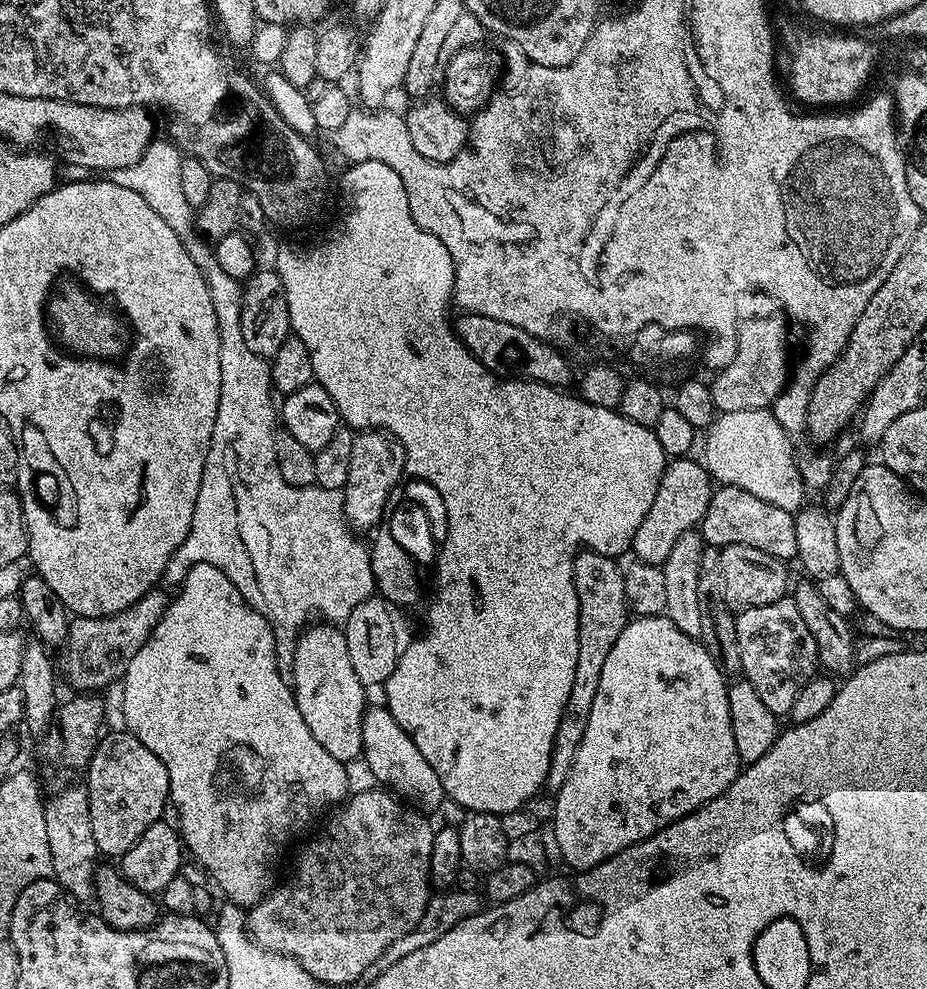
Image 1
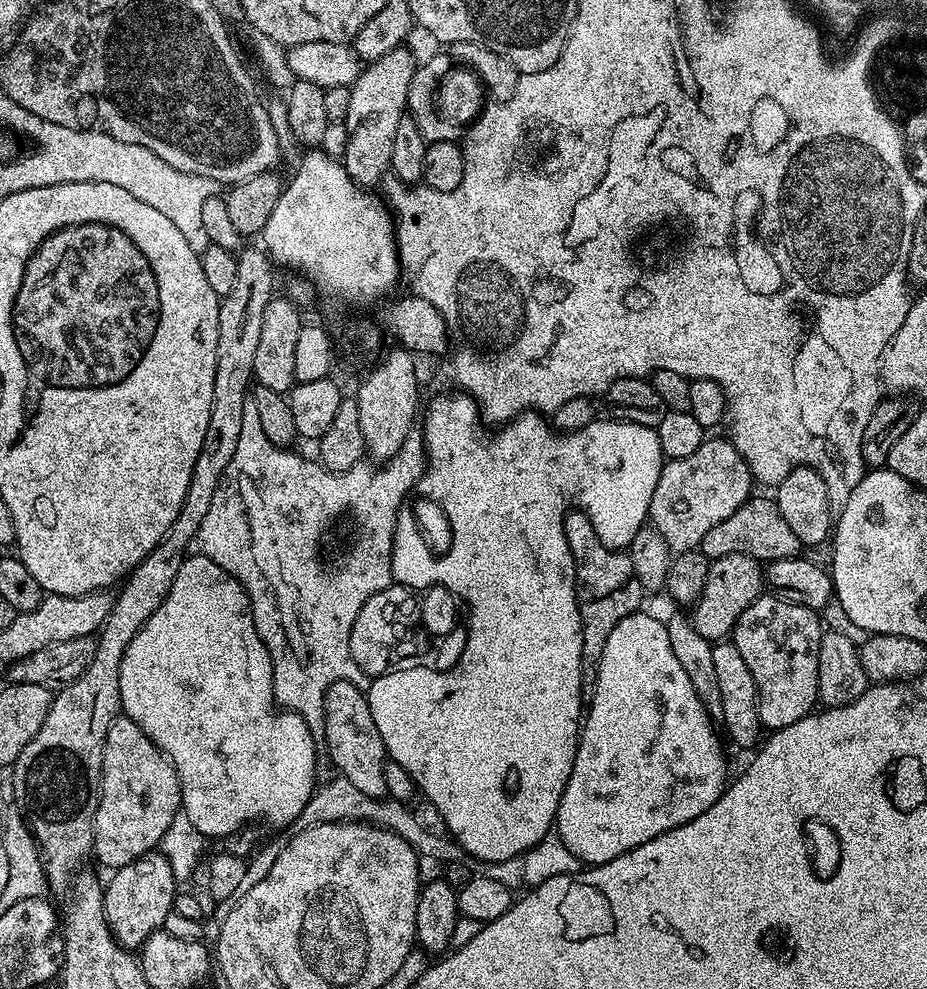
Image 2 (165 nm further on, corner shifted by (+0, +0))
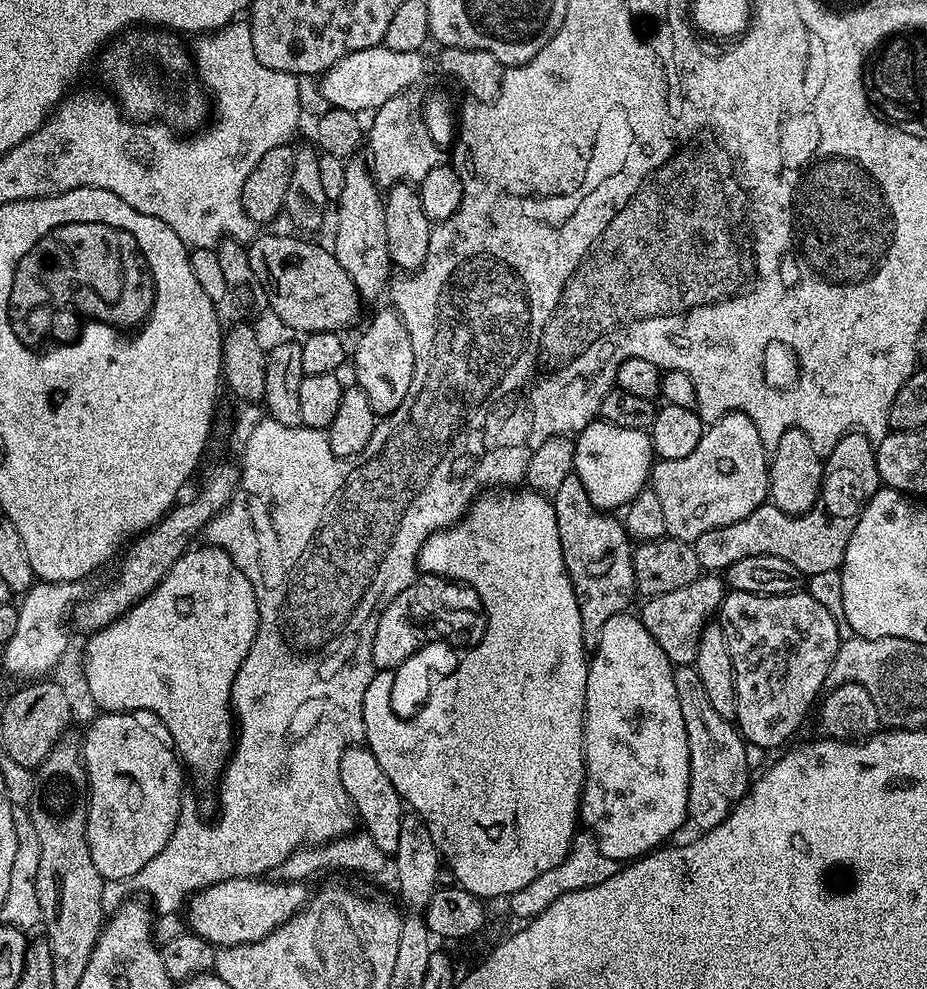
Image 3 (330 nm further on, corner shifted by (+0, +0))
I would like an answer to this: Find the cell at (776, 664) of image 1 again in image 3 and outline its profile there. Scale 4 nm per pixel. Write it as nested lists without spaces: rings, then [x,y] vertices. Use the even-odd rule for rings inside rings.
[[[732,590],[729,591],[727,595],[725,595],[723,602],[720,604],[720,610],[718,613],[718,622],[722,626],[722,634],[726,634],[726,646],[730,646],[730,662],[734,662],[734,686],[736,687],[736,697],[738,698],[738,710],[736,711],[736,718],[734,723],[736,727],[739,728],[741,736],[744,737],[745,741],[747,741],[747,743],[751,745],[753,749],[776,748],[779,746],[779,744],[785,743],[784,745],[787,745],[789,743],[789,741],[787,742],[787,740],[790,739],[791,736],[794,735],[795,732],[799,730],[800,723],[802,723],[803,720],[806,719],[808,716],[808,711],[810,711],[811,708],[813,711],[814,705],[817,703],[818,697],[821,695],[821,693],[825,691],[826,685],[828,684],[828,671],[830,670],[830,666],[834,662],[834,658],[836,657],[836,655],[838,654],[838,650],[840,649],[842,633],[840,633],[841,625],[838,623],[838,620],[837,620],[838,625],[836,625],[836,620],[834,617],[832,617],[831,610],[828,609],[827,606],[824,605],[822,601],[815,600],[814,597],[807,596],[806,593],[807,591],[801,590],[799,592],[791,592],[790,594],[782,594],[781,596],[764,596],[760,592],[758,594],[750,594],[749,592],[737,592],[735,590]]]

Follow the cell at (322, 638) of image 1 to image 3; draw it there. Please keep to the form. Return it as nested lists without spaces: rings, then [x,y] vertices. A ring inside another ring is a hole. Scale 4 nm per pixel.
[[[350,746],[340,758],[340,777],[359,823],[360,820],[364,823],[363,831],[373,839],[380,850],[387,854],[395,853],[400,820],[406,815],[406,808],[398,790],[394,790],[394,782],[390,782],[390,778],[386,778],[386,770],[378,766],[378,758],[374,758],[367,746]]]

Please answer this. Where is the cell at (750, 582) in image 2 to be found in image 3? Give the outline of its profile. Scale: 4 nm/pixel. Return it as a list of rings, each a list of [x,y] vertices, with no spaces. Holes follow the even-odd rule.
[[[702,574],[690,586],[681,586],[679,590],[670,590],[670,594],[658,594],[645,599],[638,609],[640,621],[650,630],[650,638],[662,646],[662,654],[674,666],[695,665],[700,635],[705,624],[719,613],[720,604],[726,595],[726,584],[719,575]]]

